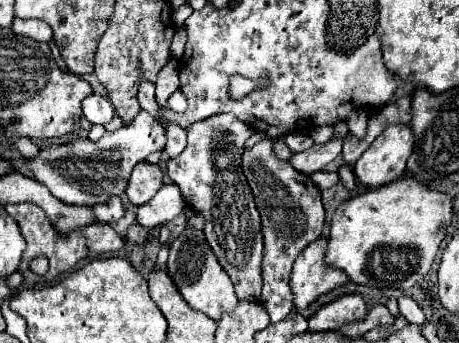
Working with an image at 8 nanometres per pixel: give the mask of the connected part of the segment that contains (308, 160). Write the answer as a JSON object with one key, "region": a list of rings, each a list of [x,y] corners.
{"region":[[[332,139],[324,145],[312,145],[302,153],[294,153],[290,157],[290,163],[296,171],[312,175],[314,171],[322,171],[334,157],[340,155],[340,151],[342,151],[342,139]]]}

